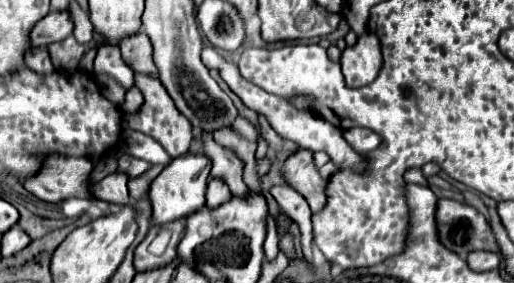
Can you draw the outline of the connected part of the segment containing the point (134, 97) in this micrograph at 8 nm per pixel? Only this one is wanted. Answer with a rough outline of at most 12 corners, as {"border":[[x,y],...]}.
{"border":[[133,85],[121,109],[133,115],[143,105],[141,91]]}

